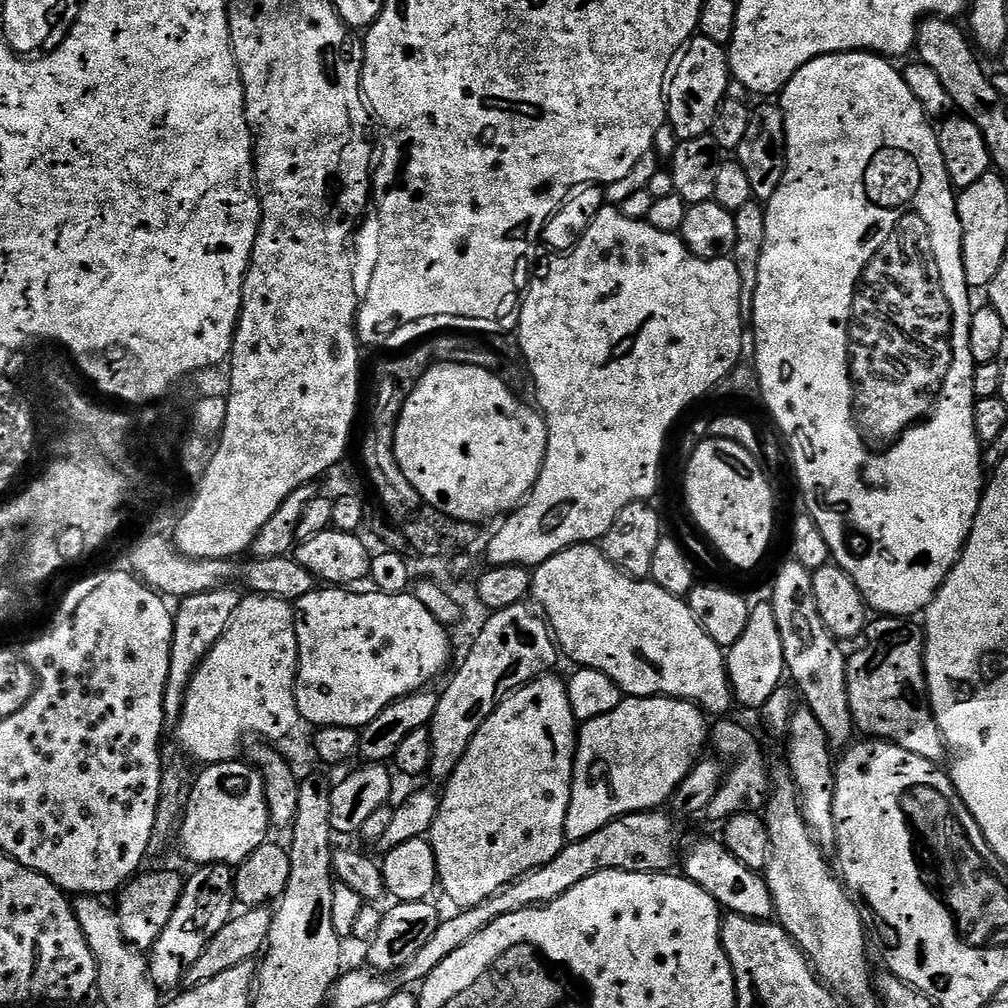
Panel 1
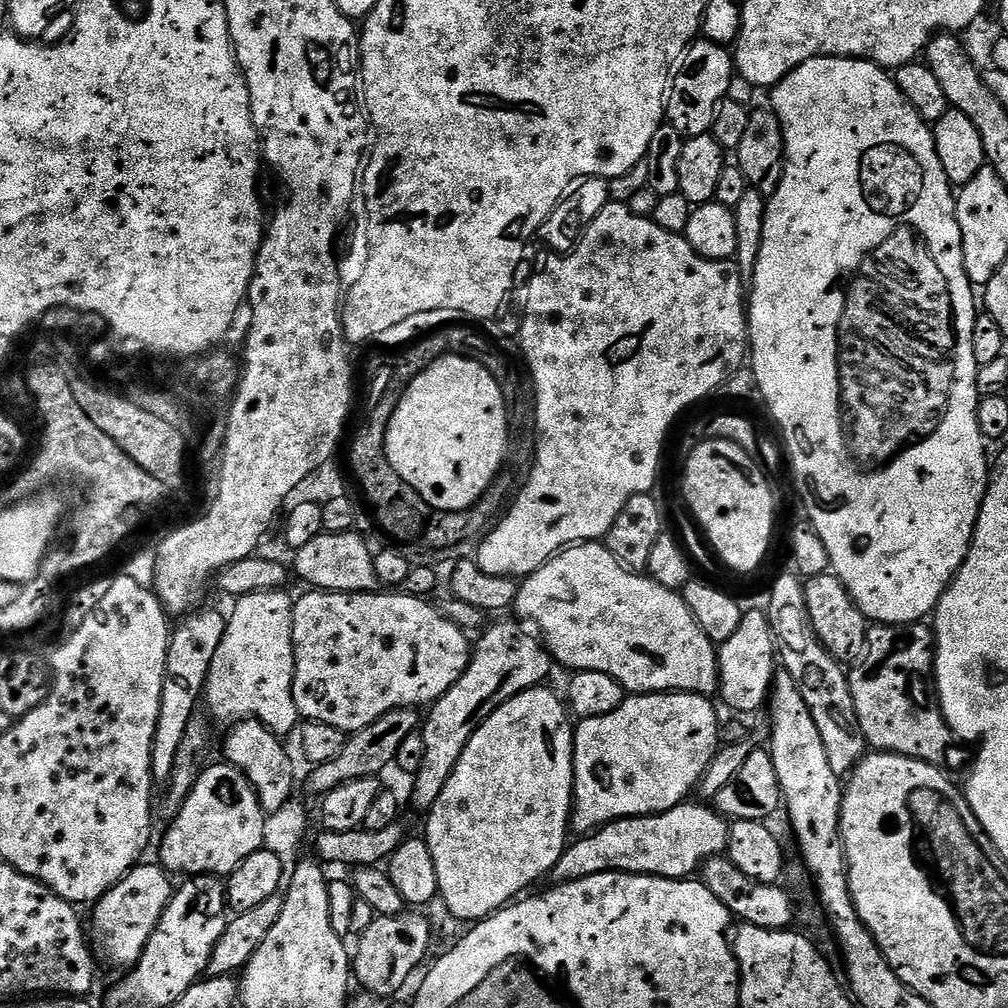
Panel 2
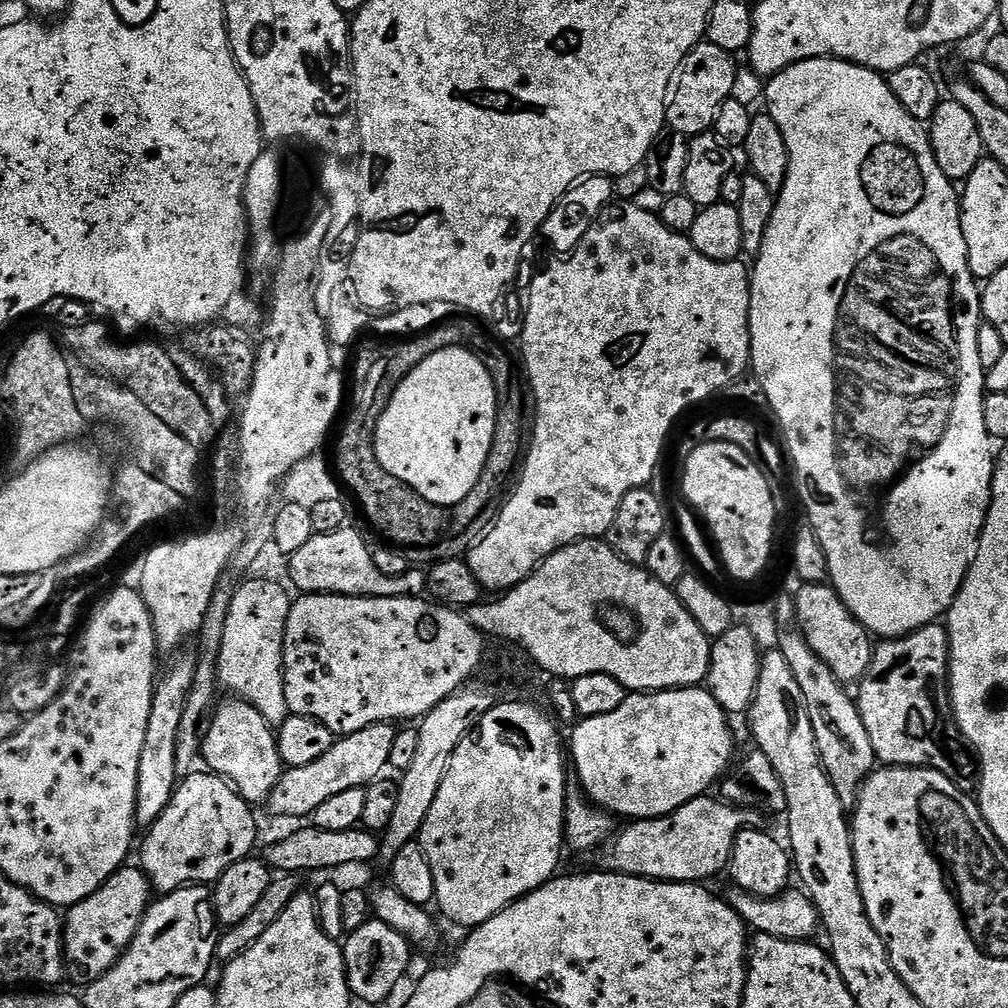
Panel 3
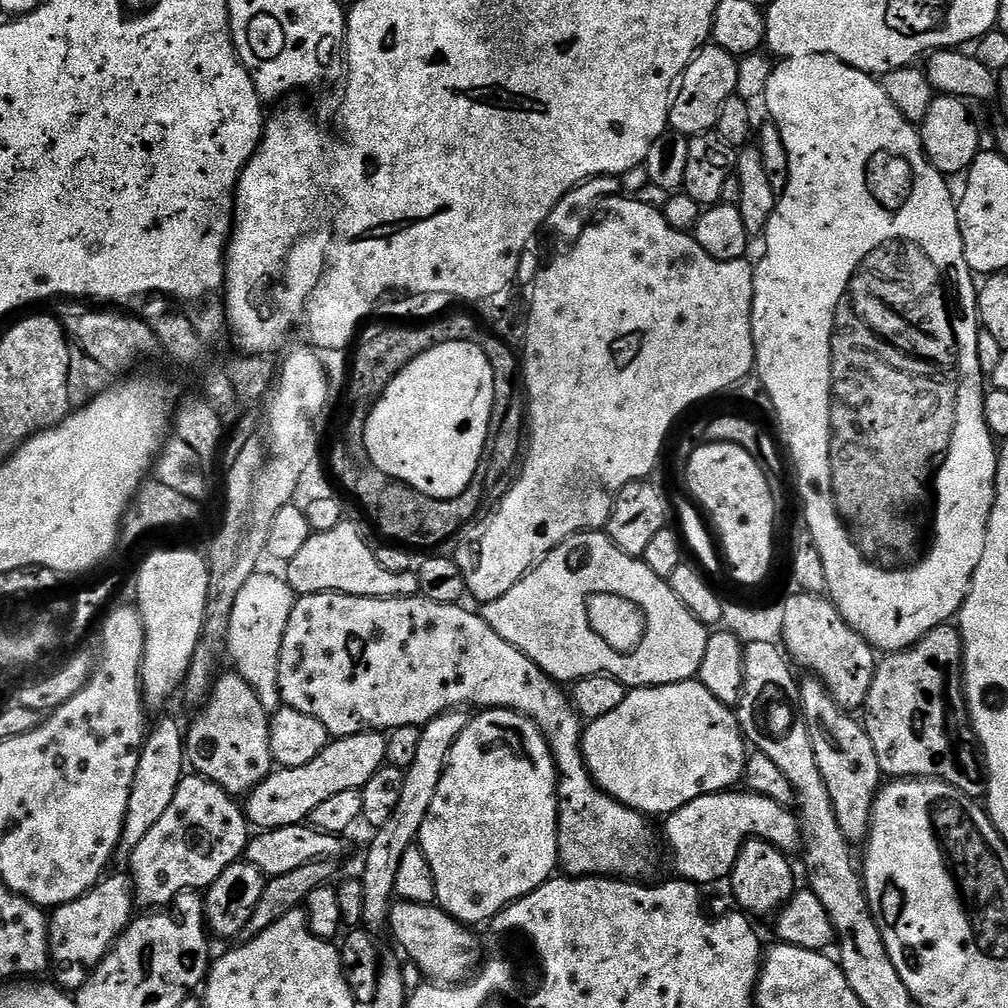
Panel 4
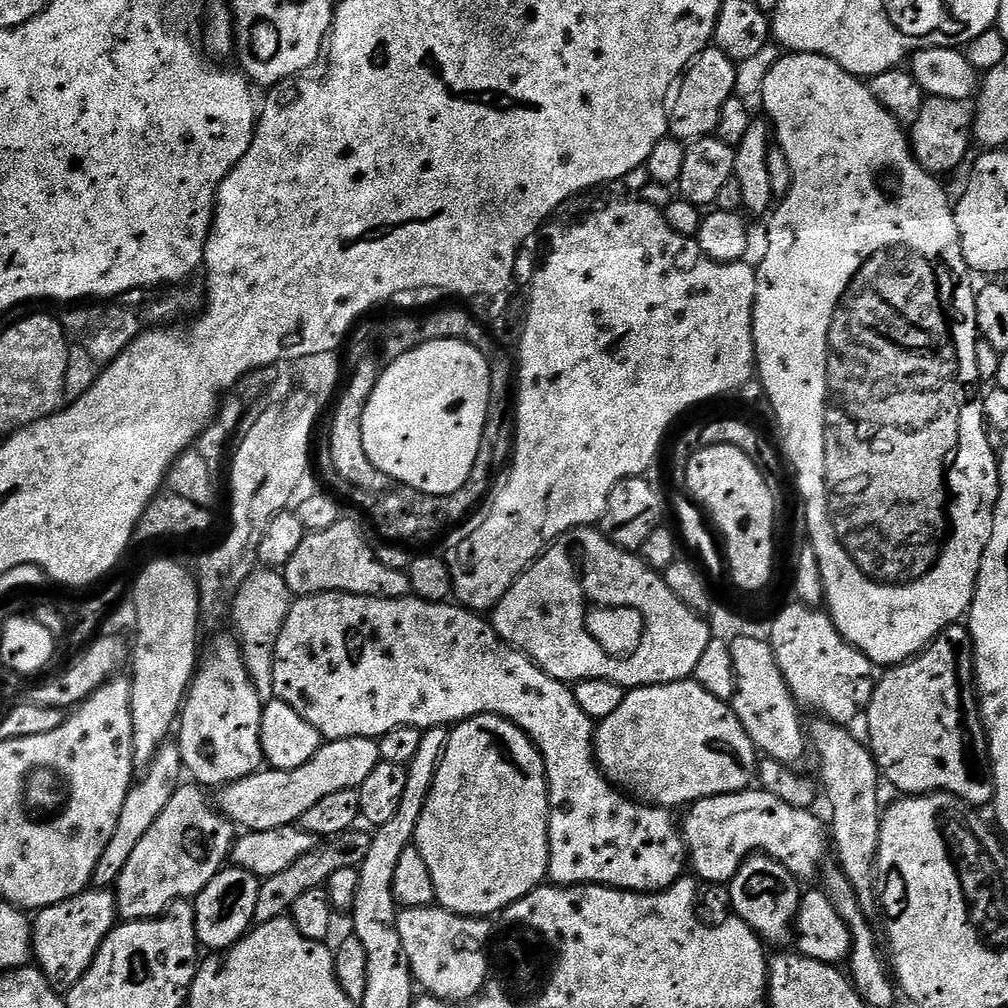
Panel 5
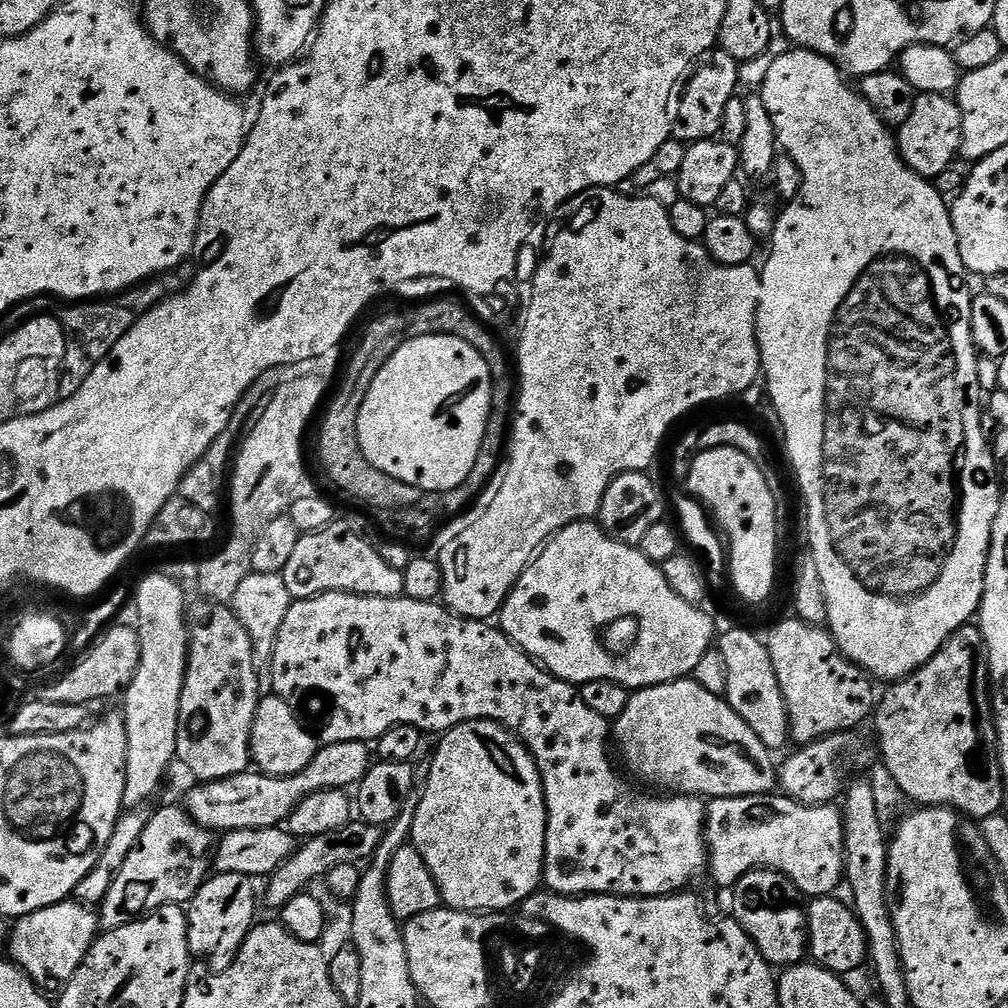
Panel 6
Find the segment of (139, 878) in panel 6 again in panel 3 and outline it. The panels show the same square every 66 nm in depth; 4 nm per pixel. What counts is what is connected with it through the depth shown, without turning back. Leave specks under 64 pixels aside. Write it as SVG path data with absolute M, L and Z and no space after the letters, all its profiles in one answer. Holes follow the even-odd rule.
M192 770L188 776L176 785L176 793L170 798L170 806L162 810L162 814L151 828L147 829L144 845L140 848L139 867L143 868L157 893L167 894L185 888L187 884L215 885L227 868L237 864L239 860L247 860L253 855L252 847L256 844L256 816L253 805L246 803L240 793L223 780L207 770Z

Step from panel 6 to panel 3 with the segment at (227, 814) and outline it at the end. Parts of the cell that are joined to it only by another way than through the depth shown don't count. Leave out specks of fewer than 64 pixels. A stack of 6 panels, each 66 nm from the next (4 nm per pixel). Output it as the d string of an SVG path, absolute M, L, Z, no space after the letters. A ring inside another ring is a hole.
M392 722L366 726L366 730L358 730L354 734L337 739L332 748L326 750L326 754L322 754L322 758L317 758L315 762L309 762L307 766L301 768L288 768L280 777L278 786L274 786L274 790L270 794L266 805L267 811L272 811L276 816L304 816L304 818L308 818L311 817L314 810L318 810L318 806L322 806L322 802L326 802L326 798L330 798L334 794L342 794L346 790L367 788L369 784L385 775L384 768L389 767L390 749L394 746L397 731L397 725Z

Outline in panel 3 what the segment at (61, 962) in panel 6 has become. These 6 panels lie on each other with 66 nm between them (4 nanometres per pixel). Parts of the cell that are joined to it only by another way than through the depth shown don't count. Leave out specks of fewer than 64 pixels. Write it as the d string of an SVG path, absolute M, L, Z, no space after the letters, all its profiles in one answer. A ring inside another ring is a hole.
M125 866L119 868L101 888L94 890L94 894L82 898L82 902L78 902L67 909L64 925L64 962L67 975L73 976L76 980L91 982L110 971L120 961L120 955L130 946L130 942L142 922L144 913L148 911L153 896L152 883L149 882L143 868Z

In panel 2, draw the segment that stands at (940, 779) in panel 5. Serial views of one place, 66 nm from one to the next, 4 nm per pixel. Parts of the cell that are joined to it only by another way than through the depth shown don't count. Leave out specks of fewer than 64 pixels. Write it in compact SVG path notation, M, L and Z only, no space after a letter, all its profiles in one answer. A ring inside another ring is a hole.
M921 622L869 627L864 654L853 667L857 668L851 669L848 685L862 734L875 751L925 760L952 773L964 763L967 765L970 756L963 752L961 741L953 736L940 709L934 683L934 632L926 625Z

